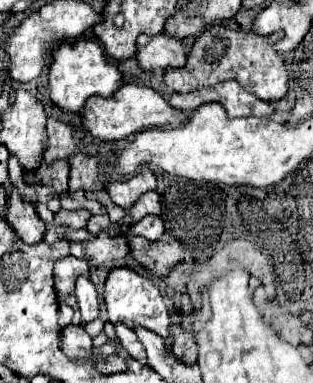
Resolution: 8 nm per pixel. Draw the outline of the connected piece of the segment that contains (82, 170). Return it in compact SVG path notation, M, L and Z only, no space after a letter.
M76 153L72 155L72 159L68 159L70 163L70 189L104 189L104 183L100 179L98 173L98 159L94 155L86 155L86 153Z

